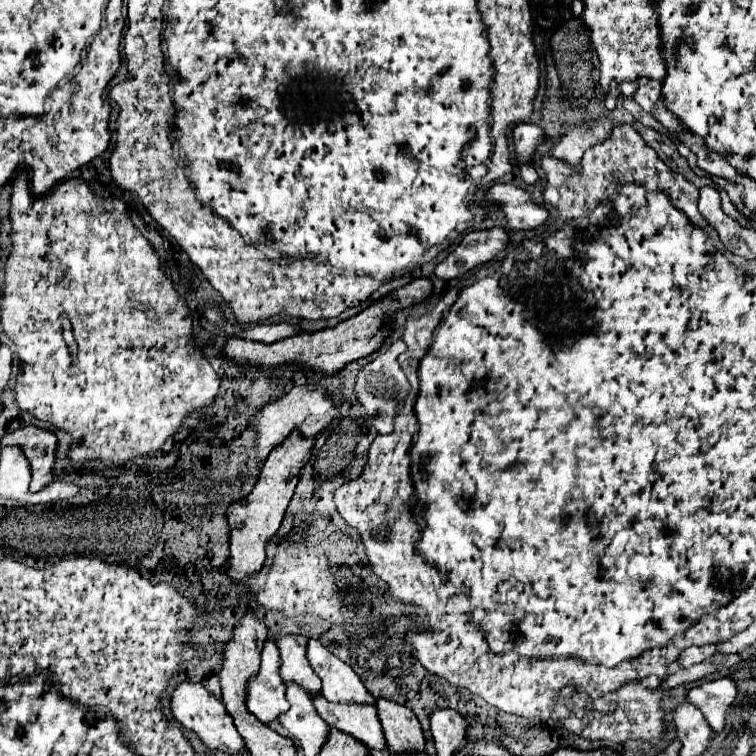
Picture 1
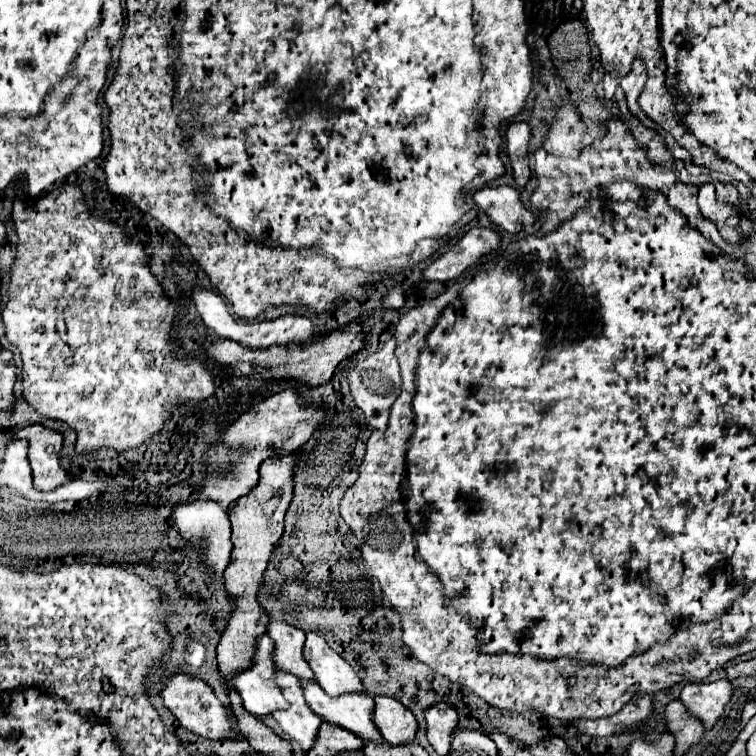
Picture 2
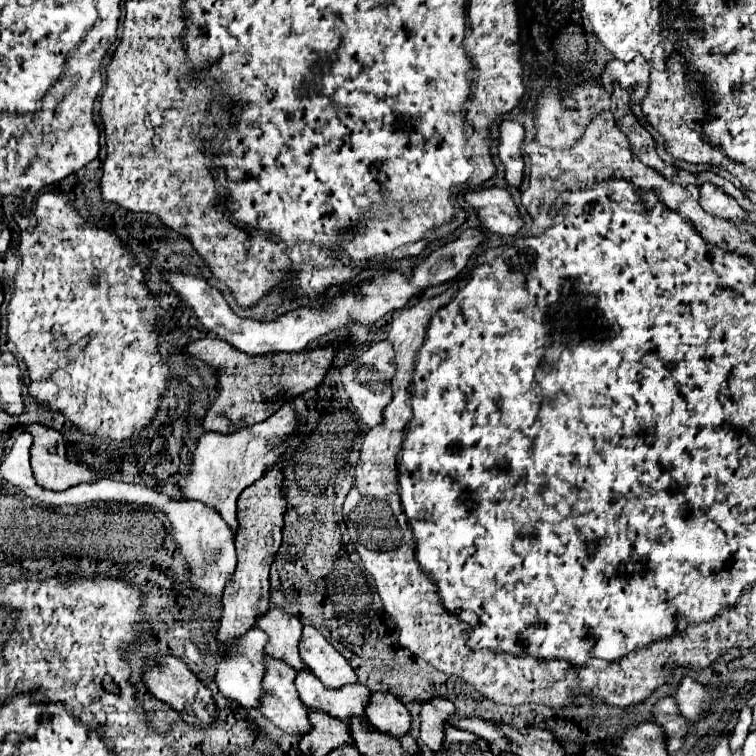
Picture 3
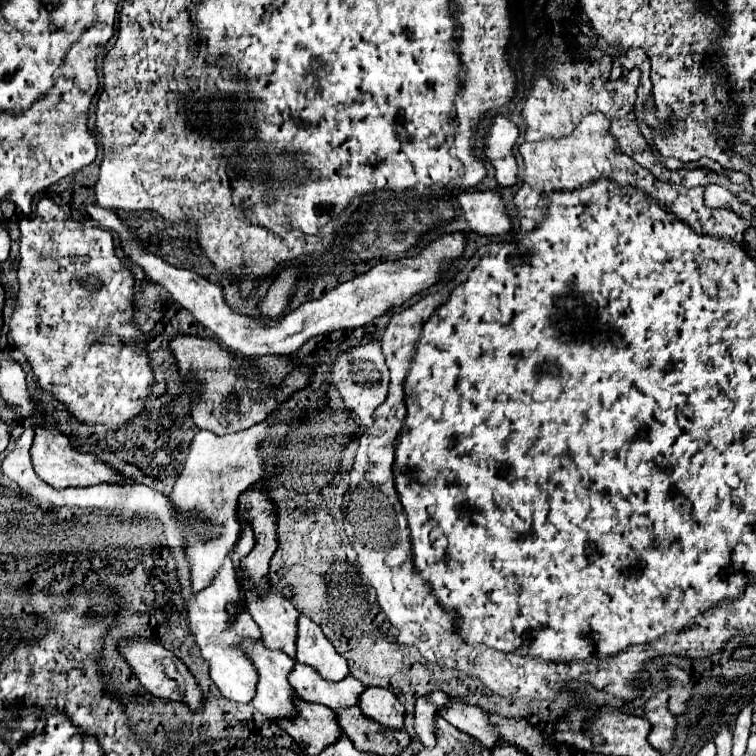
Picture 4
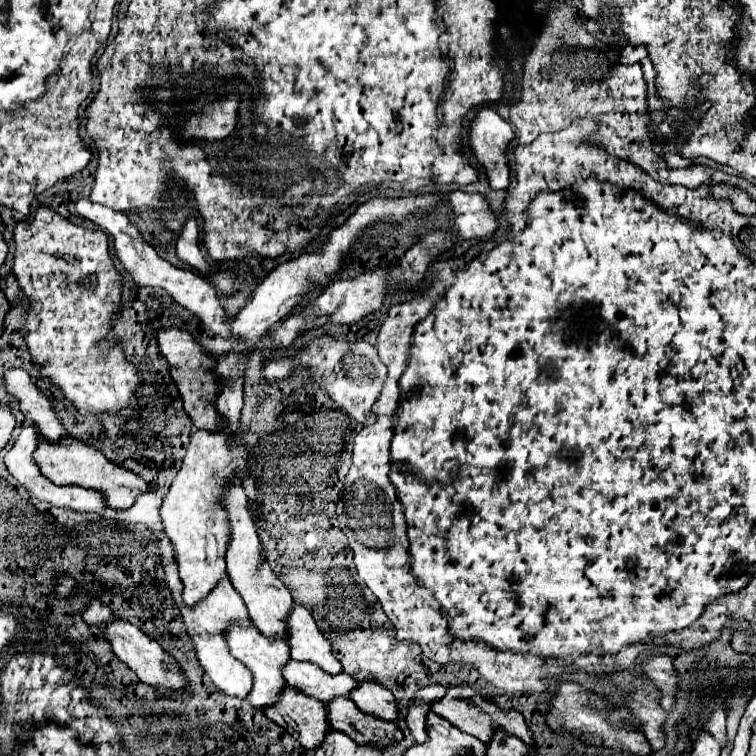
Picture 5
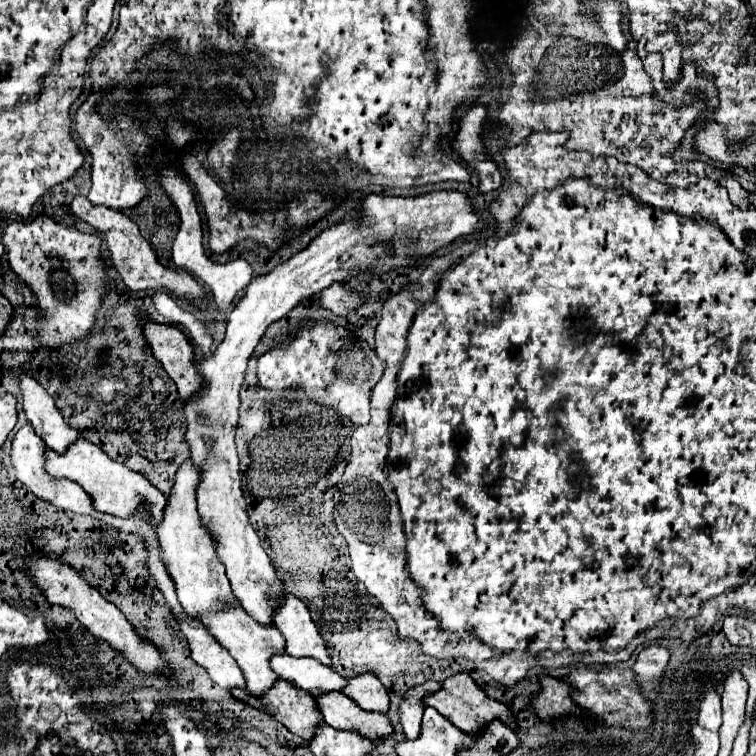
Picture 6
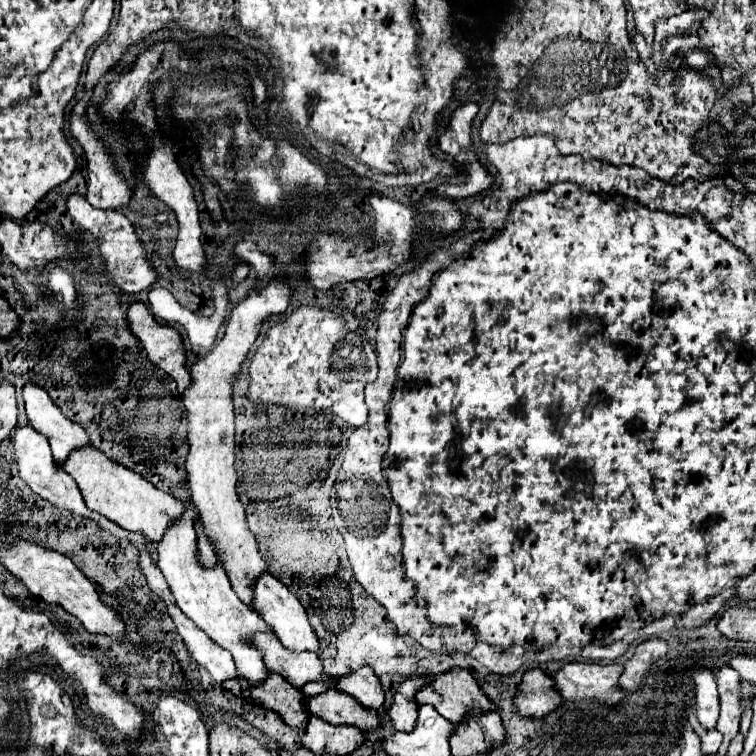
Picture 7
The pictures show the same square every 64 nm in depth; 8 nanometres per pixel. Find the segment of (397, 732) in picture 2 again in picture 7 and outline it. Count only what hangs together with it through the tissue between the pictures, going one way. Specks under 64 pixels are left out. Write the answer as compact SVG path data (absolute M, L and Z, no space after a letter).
M364 666L356 672L350 672L348 676L340 676L334 684L338 690L354 696L364 704L366 708L380 708L384 704L384 690L380 686L380 680L372 672L372 668Z

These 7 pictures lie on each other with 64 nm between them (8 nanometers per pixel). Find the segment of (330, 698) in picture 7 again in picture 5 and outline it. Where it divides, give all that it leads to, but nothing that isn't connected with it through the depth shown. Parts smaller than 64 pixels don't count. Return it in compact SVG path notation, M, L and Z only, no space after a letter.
M338 696L332 704L326 704L328 722L332 728L340 728L340 732L348 732L358 744L374 744L376 748L388 746L396 738L396 724L380 720L376 716L368 716L352 704L350 698Z

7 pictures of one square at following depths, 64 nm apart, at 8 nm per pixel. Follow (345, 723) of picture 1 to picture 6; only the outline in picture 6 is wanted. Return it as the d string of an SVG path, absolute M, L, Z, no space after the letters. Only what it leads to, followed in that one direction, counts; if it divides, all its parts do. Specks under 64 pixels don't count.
M286 652L272 656L270 668L290 684L294 684L300 690L310 690L310 688L320 688L322 692L332 692L332 690L342 690L346 686L346 678L342 678L338 672L332 668L320 664L318 660L312 660L308 656L294 658L288 656Z

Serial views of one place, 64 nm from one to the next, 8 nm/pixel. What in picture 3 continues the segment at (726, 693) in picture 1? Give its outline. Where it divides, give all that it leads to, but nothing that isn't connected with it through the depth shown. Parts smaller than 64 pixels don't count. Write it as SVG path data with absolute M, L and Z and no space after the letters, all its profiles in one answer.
M684 676L674 698L678 702L678 710L688 720L698 720L700 714L706 710L708 702L718 696L722 688L706 688L698 682L694 682L690 676Z

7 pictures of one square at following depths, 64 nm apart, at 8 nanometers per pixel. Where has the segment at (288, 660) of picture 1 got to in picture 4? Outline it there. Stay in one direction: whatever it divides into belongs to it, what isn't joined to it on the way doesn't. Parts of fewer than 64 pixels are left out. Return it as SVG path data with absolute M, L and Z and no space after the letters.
M272 584L264 596L260 596L260 592L244 592L244 596L254 622L260 626L264 646L280 648L294 658L298 610L290 598L280 594Z

